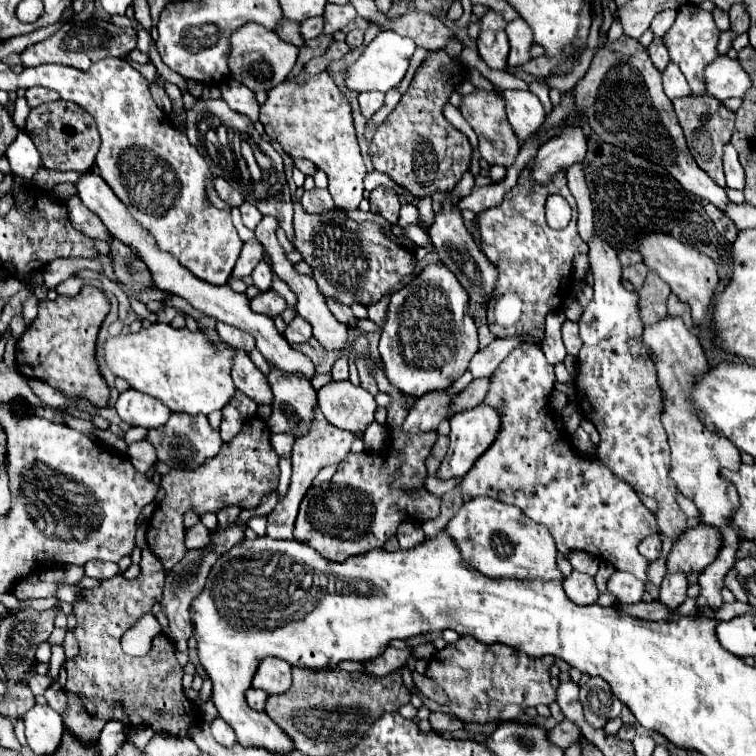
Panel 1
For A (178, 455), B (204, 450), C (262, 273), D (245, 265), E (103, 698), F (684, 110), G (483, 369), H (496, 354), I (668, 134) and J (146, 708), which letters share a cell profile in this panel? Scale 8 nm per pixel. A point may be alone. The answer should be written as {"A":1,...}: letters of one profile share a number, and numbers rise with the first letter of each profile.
{"A":1,"B":1,"C":2,"D":3,"E":4,"F":5,"G":6,"H":6,"I":7,"J":4}

